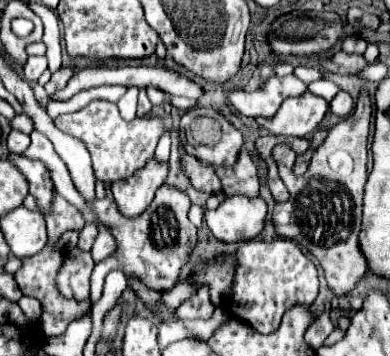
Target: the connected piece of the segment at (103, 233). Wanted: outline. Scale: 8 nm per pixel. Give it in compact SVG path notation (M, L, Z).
M95 221L95 227L99 229L99 235L97 235L95 243L93 243L91 257L97 263L97 261L103 261L103 257L109 257L109 255L113 255L117 251L117 241L111 235L111 231L107 231L107 227L103 223Z

